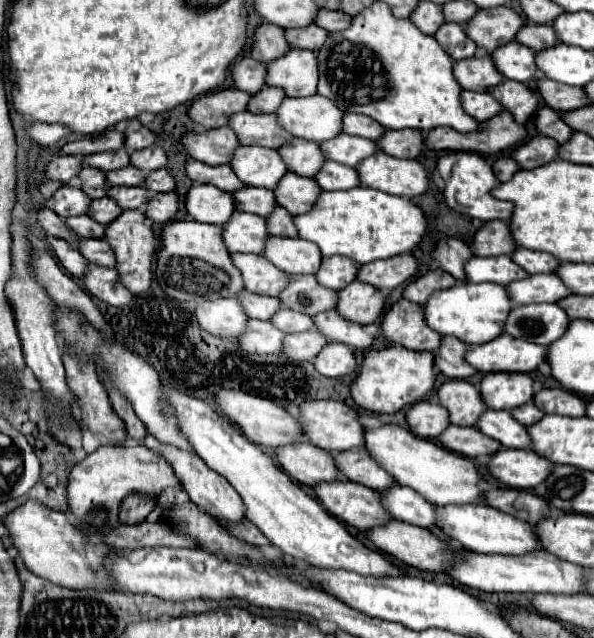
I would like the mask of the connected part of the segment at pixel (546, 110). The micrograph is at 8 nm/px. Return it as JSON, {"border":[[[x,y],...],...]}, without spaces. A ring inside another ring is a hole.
{"border":[[[541,107],[537,111],[537,129],[541,135],[547,135],[547,137],[555,139],[557,143],[565,143],[573,135],[571,127],[567,123],[563,123],[561,115],[551,107]]]}

